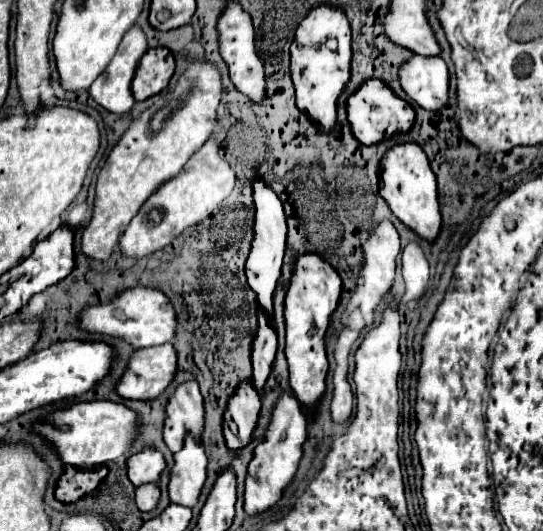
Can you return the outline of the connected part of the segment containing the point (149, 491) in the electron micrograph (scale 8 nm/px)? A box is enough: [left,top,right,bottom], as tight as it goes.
[136,483,160,511]

